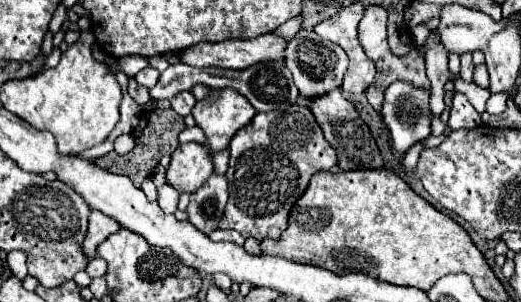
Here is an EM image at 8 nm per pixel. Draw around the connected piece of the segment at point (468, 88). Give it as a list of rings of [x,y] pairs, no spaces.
[[[456,76],[454,82],[456,91],[464,93],[479,114],[485,112],[486,101],[488,101],[491,95],[488,89],[480,87],[474,82],[465,82],[460,76]]]

